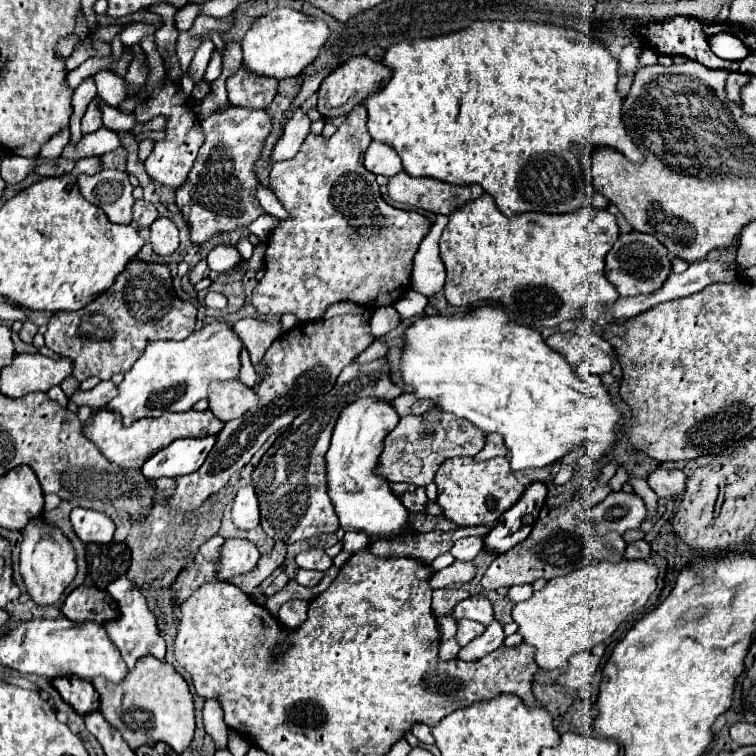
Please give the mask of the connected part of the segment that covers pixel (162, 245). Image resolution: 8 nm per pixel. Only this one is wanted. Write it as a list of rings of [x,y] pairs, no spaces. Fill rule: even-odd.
[[[157,218],[151,224],[151,246],[159,256],[169,256],[179,248],[179,230],[173,220]]]

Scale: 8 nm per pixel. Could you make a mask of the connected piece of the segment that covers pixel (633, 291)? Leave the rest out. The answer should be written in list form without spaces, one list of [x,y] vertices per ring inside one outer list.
[[[629,232],[621,234],[611,252],[605,258],[605,272],[609,282],[617,288],[619,296],[639,296],[653,294],[659,290],[671,274],[671,262],[667,256],[667,248],[651,234]]]

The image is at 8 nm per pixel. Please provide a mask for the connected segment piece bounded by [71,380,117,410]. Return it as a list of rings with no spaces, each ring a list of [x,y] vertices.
[[[105,380],[105,382],[99,382],[93,390],[87,390],[87,392],[77,390],[71,400],[73,400],[77,406],[87,404],[87,406],[91,406],[93,410],[99,410],[99,408],[105,408],[107,402],[111,402],[111,400],[115,398],[115,394],[117,394],[117,386],[115,386],[111,380]]]

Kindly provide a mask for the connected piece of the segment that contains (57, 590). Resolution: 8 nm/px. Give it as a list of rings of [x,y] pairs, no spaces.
[[[31,520],[25,528],[25,538],[21,544],[21,568],[19,574],[25,582],[27,594],[31,600],[39,606],[49,606],[61,600],[65,588],[73,582],[77,574],[75,564],[75,550],[71,542],[51,524],[45,524],[43,520]]]

